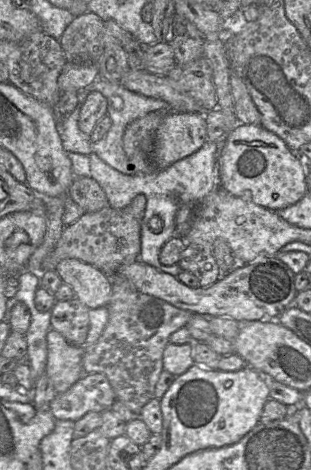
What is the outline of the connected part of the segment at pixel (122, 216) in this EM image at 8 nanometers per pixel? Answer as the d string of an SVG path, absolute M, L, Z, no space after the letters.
M139 194L121 209L106 207L95 212L84 212L72 224L65 226L60 238L43 261L43 269L56 270L60 261L79 259L93 265L107 275L117 274L119 268L139 260L141 250L141 220L146 207L146 197Z

